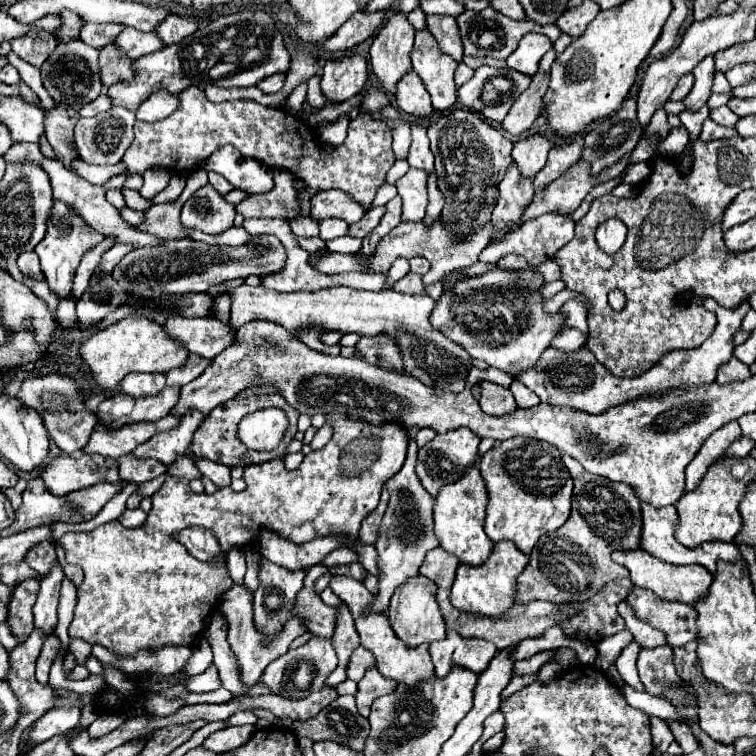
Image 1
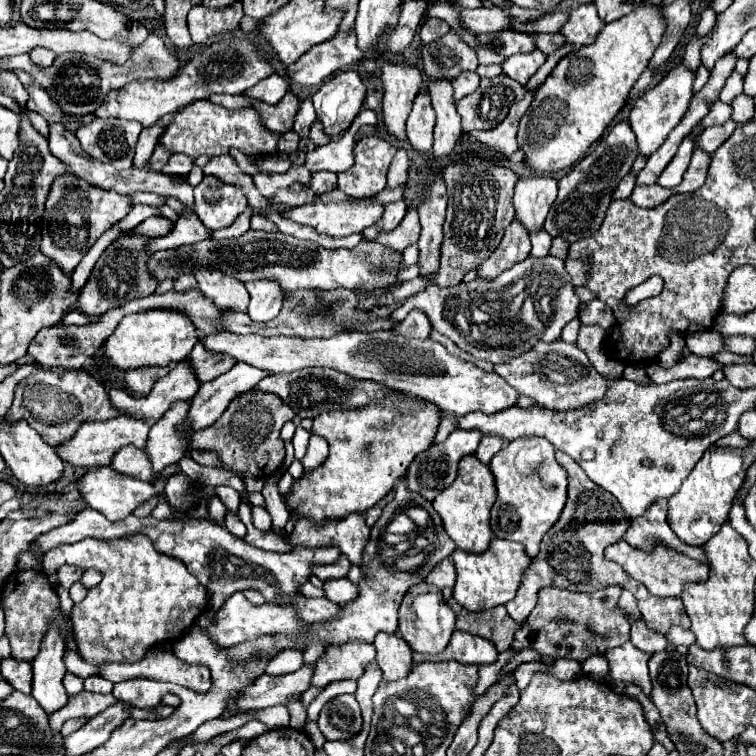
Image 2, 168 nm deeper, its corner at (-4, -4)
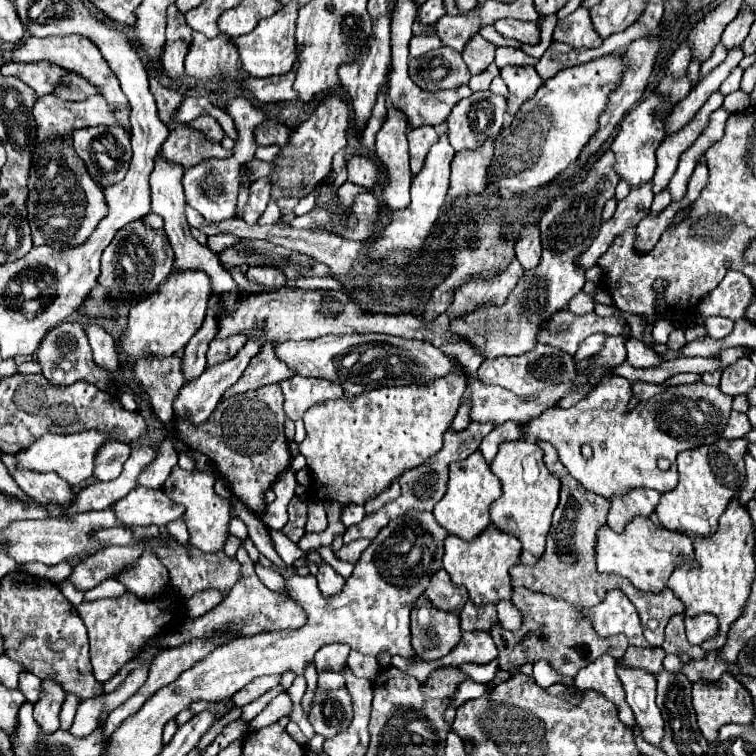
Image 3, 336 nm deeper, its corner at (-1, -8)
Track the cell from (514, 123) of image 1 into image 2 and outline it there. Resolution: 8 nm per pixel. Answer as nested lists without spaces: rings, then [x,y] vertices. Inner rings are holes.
[[[530,90],[526,92],[524,100],[520,100],[518,104],[514,104],[508,112],[508,116],[492,130],[482,130],[482,132],[470,132],[470,136],[478,142],[484,142],[486,146],[494,148],[496,152],[504,154],[504,156],[510,156],[512,152],[518,150],[518,140],[516,140],[516,134],[518,134],[518,126],[520,126],[520,118],[524,116],[524,112],[530,108],[532,100],[534,100],[534,94],[536,90]]]

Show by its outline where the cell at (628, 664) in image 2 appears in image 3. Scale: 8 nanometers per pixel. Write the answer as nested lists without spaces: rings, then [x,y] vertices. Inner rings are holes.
[[[617,668],[617,674],[623,682],[627,702],[635,712],[635,720],[641,728],[641,736],[649,744],[661,746],[665,722],[661,710],[655,704],[655,676],[651,672],[641,672],[641,670],[621,672],[621,668]]]

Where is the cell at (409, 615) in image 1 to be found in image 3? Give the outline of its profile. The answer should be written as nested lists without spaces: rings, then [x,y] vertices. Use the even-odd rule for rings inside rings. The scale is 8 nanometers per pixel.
[[[421,596],[411,612],[411,638],[421,660],[439,660],[461,640],[459,614],[443,612]]]

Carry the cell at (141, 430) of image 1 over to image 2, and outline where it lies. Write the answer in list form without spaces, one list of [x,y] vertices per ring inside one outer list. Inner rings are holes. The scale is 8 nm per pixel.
[[[124,414],[112,418],[112,420],[104,420],[104,422],[86,422],[78,428],[78,432],[74,434],[72,440],[64,442],[64,446],[58,446],[58,454],[62,460],[68,460],[74,466],[84,466],[84,468],[92,468],[98,464],[110,464],[112,456],[122,448],[122,446],[136,446],[136,448],[144,448],[148,442],[148,430],[150,426],[142,420],[132,420]]]

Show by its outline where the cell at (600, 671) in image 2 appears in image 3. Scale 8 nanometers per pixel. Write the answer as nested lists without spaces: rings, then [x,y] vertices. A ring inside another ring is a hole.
[[[601,656],[593,664],[585,666],[577,674],[573,684],[581,690],[595,690],[601,696],[609,698],[617,706],[621,722],[627,724],[629,728],[635,726],[635,716],[631,712],[629,704],[625,702],[625,692],[623,692],[619,676],[615,672],[615,660],[611,656]]]

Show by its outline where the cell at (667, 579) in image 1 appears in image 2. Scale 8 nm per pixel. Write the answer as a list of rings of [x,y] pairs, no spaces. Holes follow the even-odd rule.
[[[620,540],[606,548],[606,558],[620,564],[634,580],[644,584],[650,594],[662,596],[662,598],[680,598],[682,590],[688,584],[700,584],[708,580],[710,568],[708,564],[696,564],[694,560],[688,560],[686,556],[676,556],[676,552],[664,552],[664,548],[656,548],[656,552],[644,552],[640,548],[632,548],[628,542]]]

